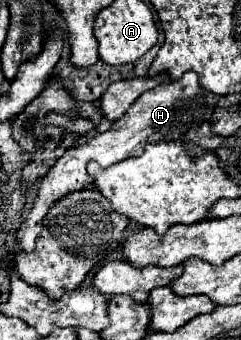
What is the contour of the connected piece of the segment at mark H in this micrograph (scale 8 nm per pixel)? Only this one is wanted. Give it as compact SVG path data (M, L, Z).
M185 72L185 76L177 82L167 82L167 84L159 84L153 90L145 92L145 96L141 96L137 100L137 104L133 104L125 116L117 122L113 122L113 126L105 132L99 132L97 136L91 136L83 142L73 144L57 162L55 166L45 174L41 188L37 192L33 210L29 212L25 224L17 230L17 242L21 246L21 250L31 252L35 248L35 238L39 236L41 230L41 222L49 210L49 206L63 198L65 194L73 192L73 190L83 190L89 188L93 184L91 176L85 170L85 164L89 160L99 162L103 168L121 162L125 158L131 156L141 156L143 148L147 142L159 142L159 140L181 140L191 128L201 126L203 122L209 122L215 108L217 108L217 98L215 94L203 90L199 86L199 78L195 72Z

